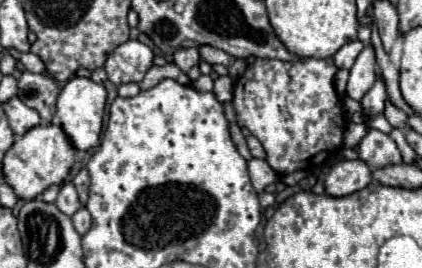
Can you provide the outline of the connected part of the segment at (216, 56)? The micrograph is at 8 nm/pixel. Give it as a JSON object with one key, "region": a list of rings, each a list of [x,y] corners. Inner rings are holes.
{"region":[[[201,46],[199,48],[199,54],[205,62],[209,64],[223,64],[223,66],[231,66],[235,62],[233,56],[229,56],[227,52],[221,52],[219,48],[213,48],[213,46]]]}

